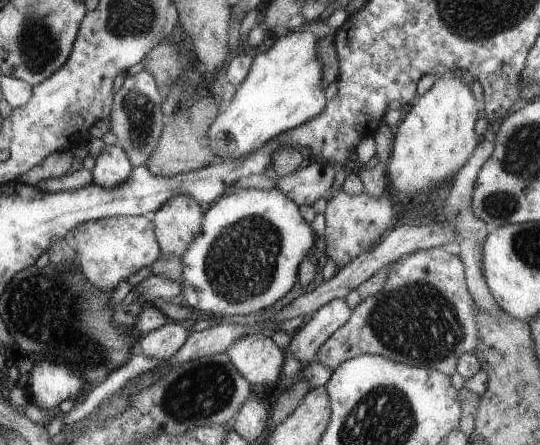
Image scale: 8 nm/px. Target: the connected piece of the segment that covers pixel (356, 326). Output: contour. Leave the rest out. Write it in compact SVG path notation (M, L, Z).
M443 247L418 250L390 264L383 288L352 310L349 320L319 347L317 360L334 371L342 362L367 353L409 366L435 369L451 377L456 373L459 357L473 353L478 345L480 338L475 314L476 304L467 286L463 259Z

